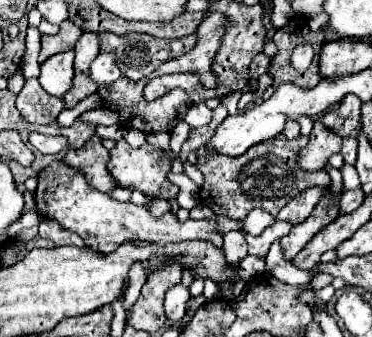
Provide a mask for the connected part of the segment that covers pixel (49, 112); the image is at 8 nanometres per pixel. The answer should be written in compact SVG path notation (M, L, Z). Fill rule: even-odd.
M36 77L28 79L24 89L18 95L18 111L20 115L36 125L46 125L58 117L58 113L64 109L64 101L48 95Z

